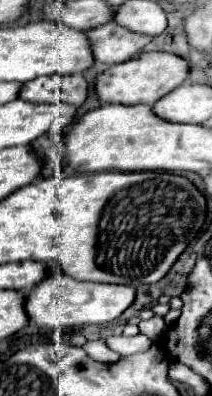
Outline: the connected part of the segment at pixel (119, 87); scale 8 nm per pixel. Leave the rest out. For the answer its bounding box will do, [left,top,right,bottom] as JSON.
[97,51,191,105]

